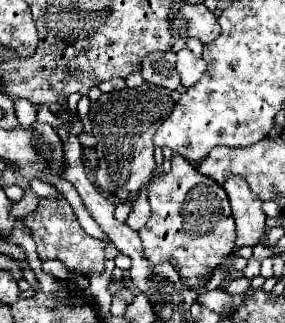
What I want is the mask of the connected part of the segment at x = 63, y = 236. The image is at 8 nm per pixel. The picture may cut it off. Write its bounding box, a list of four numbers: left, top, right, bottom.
[27,197,107,275]

